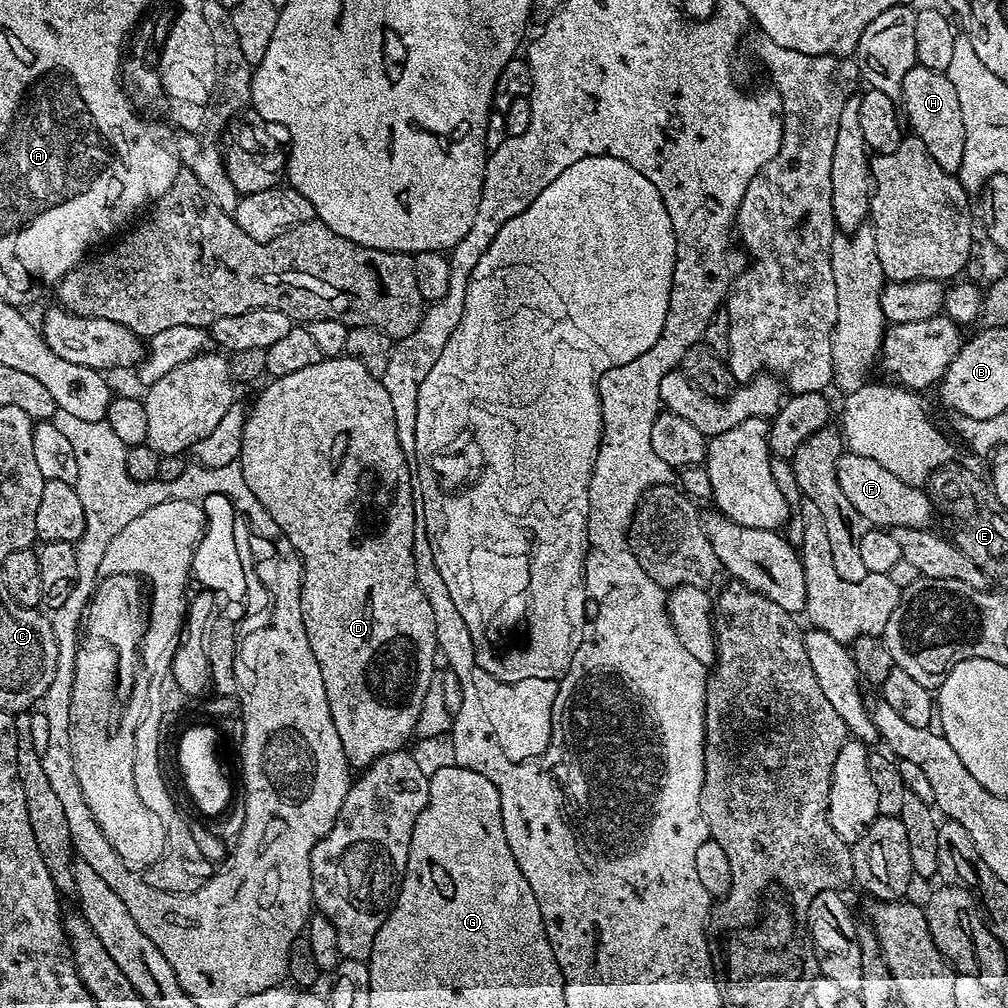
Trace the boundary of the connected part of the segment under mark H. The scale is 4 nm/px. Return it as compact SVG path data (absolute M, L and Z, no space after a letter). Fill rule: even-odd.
M914 67L902 80L898 97L902 114L910 127L911 135L919 136L928 148L930 158L942 166L942 170L956 174L962 166L962 153L966 150L966 126L962 126L962 106L958 106L958 94L947 74Z

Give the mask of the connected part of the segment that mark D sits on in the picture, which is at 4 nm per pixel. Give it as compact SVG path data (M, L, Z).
M341 354L331 358L321 358L314 366L306 366L306 370L297 370L295 374L277 376L264 388L264 393L248 408L248 417L242 430L242 450L238 461L242 475L246 478L254 498L262 502L262 506L274 518L280 528L280 535L296 548L300 555L300 563L304 565L304 574L300 582L302 598L302 622L306 626L306 638L310 638L310 650L314 650L314 658L318 658L318 670L322 670L322 682L326 686L326 702L330 706L330 718L334 722L334 730L338 730L338 738L342 738L342 750L348 756L349 765L353 769L363 770L382 754L399 752L416 728L421 727L424 714L424 699L430 686L438 660L436 642L436 623L434 610L416 581L418 556L412 544L412 525L409 510L406 506L406 478L403 477L398 462L398 450L394 438L390 434L390 415L394 406L390 403L390 394L386 394L383 379L371 376L370 371L362 366L362 362Z

